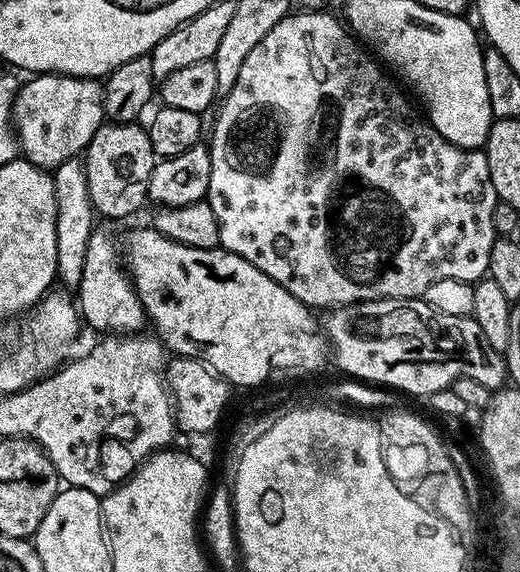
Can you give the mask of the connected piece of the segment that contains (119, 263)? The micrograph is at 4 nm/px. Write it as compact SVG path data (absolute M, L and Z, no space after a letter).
M93 231L90 242L86 242L86 263L78 289L78 307L81 321L100 332L96 334L136 334L146 324L144 304L128 275L121 241L119 244L108 232Z

